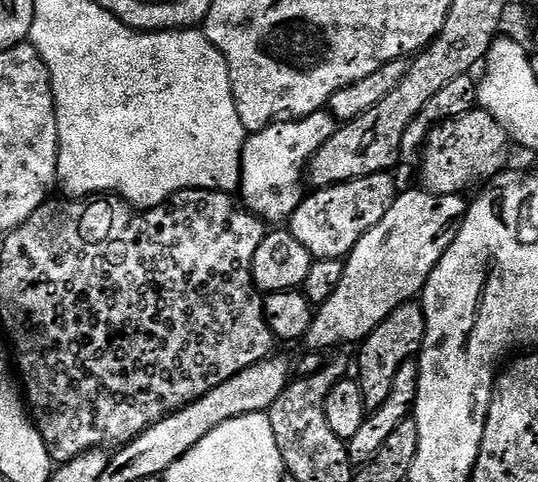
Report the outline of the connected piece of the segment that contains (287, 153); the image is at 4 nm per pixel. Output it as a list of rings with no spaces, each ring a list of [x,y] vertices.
[[[321,110],[300,120],[281,120],[266,130],[251,133],[245,139],[240,167],[238,200],[249,212],[265,222],[286,222],[298,210],[306,192],[300,189],[306,180],[306,169],[314,154],[336,133],[338,122],[332,113]]]

